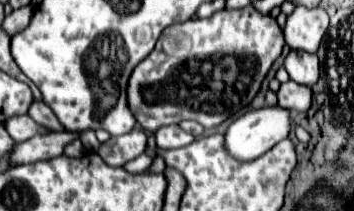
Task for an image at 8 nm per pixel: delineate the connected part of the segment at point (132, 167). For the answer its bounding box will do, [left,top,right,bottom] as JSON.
[124,154,153,173]

